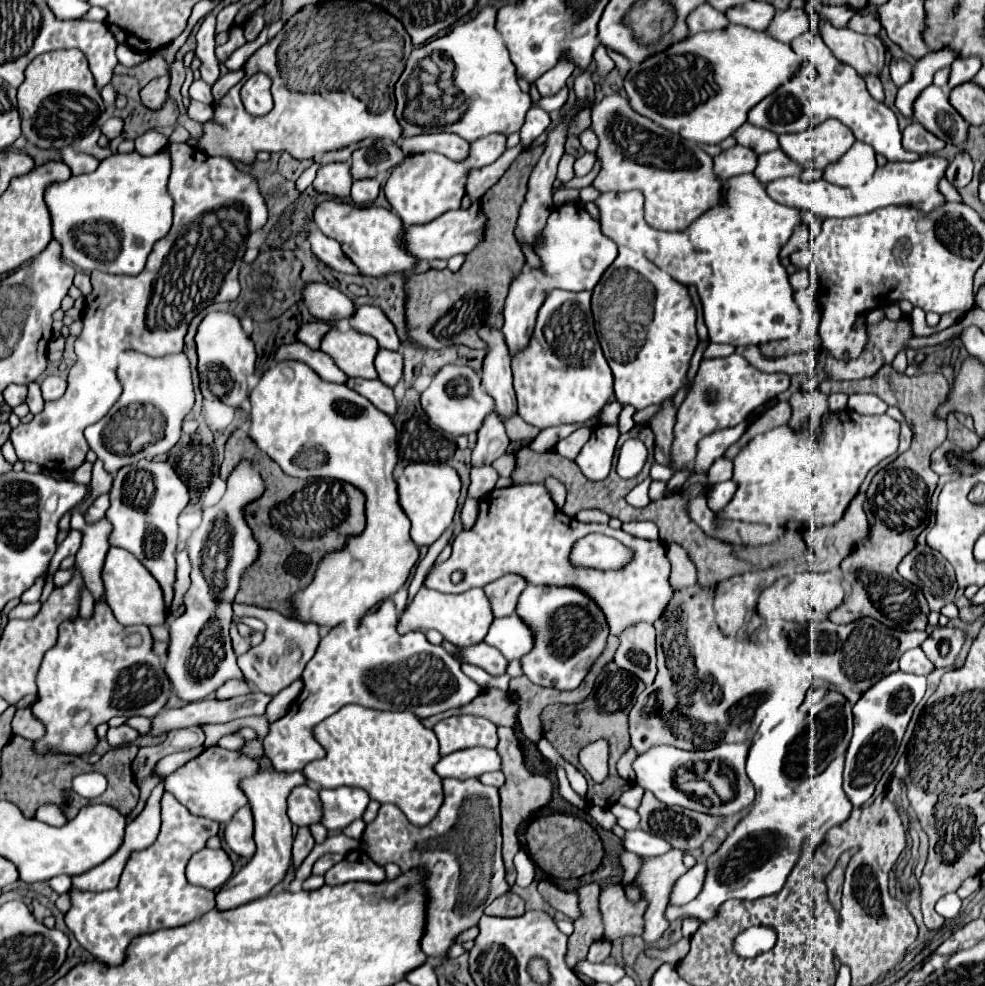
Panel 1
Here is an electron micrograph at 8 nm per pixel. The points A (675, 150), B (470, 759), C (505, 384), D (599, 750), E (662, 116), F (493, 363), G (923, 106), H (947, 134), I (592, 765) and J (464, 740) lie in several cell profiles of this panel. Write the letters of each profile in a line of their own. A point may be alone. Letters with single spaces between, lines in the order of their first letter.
A
B
C F
D I
E
G H
J

